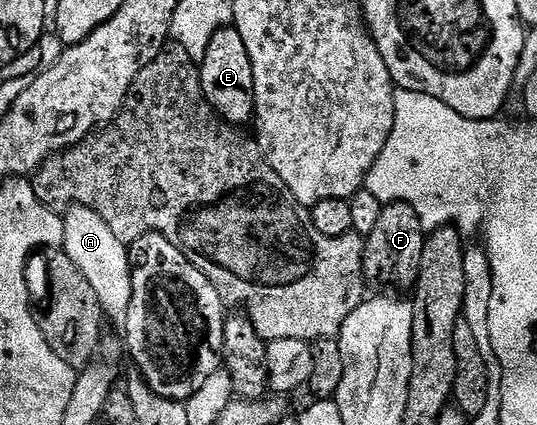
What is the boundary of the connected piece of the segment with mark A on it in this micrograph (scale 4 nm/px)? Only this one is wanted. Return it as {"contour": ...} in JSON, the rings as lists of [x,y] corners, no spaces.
{"contour":[[[85,205],[73,206],[64,216],[63,250],[94,288],[104,316],[123,325],[130,311],[133,295],[132,258],[128,246],[112,234],[102,216]]]}

